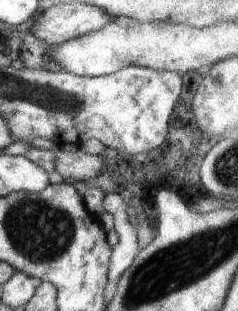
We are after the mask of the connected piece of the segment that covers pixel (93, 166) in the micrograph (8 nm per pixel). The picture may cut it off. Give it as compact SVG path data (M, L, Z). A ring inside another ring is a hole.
M77 146L56 150L54 168L62 179L86 181L100 175L103 167L100 155L86 155Z

